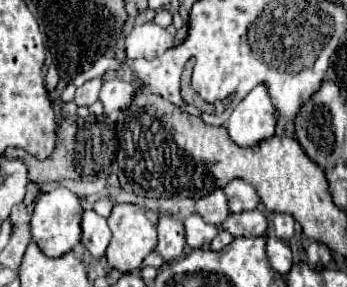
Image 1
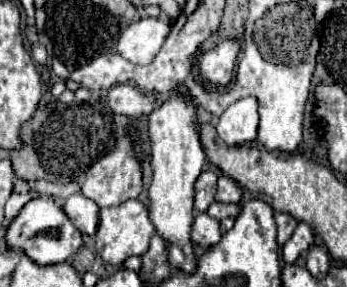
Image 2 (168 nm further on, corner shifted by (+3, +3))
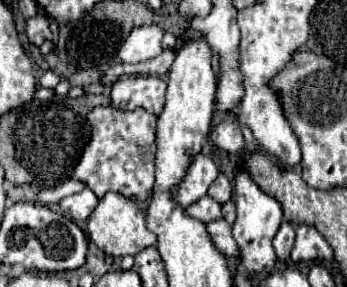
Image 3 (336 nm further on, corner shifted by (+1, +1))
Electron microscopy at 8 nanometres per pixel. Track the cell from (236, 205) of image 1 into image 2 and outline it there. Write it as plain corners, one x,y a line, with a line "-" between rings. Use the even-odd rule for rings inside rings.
221,175
219,181
217,181
219,189
215,193
215,201
221,201
221,203
241,203
241,189
237,187
237,183
231,179
231,177
225,177

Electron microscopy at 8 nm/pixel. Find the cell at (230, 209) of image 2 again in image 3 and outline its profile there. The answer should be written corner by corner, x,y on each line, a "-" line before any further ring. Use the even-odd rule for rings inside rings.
209,195
199,199
199,203
193,203
191,207
187,207
187,215
203,221
203,223
209,223
209,221
215,221
215,219
221,219
221,203
217,203
215,199
211,199

